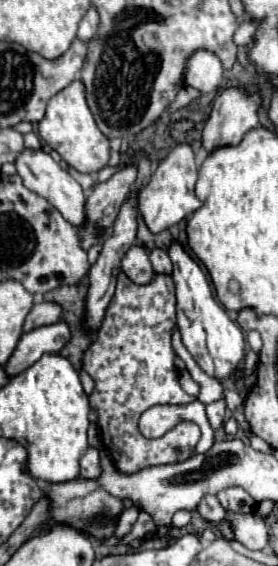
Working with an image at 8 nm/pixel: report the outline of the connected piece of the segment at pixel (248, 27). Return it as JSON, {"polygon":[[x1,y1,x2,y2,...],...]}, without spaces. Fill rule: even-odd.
{"polygon":[[249,18,243,20,235,32,235,38,233,38,235,44,237,46,249,46,253,42,257,28,259,28,259,20,249,20]]}

